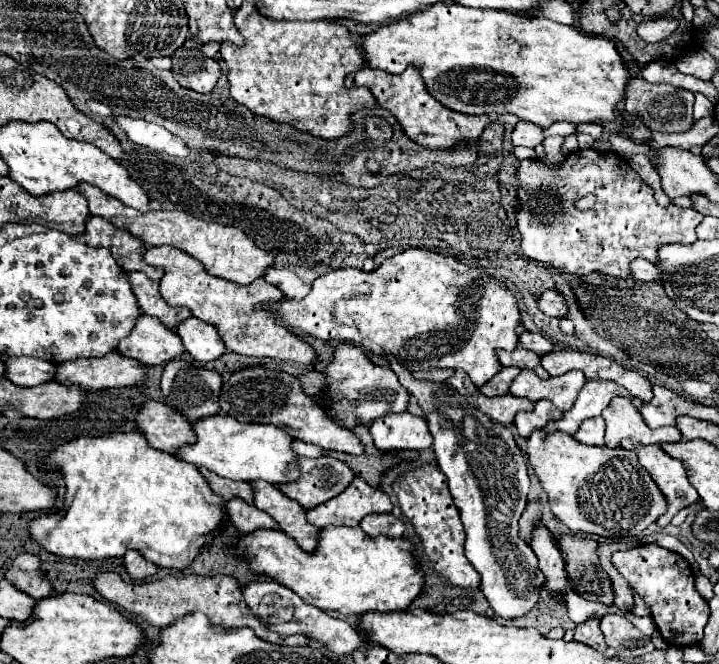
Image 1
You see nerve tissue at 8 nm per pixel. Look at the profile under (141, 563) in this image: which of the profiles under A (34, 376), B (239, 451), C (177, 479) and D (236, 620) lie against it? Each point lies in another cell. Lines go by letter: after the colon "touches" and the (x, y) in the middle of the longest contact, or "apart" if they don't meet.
A: apart
B: apart
C: touches (142, 554)
D: touches (138, 579)

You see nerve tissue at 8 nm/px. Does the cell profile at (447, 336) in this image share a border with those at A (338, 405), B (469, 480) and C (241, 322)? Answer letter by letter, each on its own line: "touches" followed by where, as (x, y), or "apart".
A: touches (355, 344)
B: touches (400, 362)
C: touches (279, 319)

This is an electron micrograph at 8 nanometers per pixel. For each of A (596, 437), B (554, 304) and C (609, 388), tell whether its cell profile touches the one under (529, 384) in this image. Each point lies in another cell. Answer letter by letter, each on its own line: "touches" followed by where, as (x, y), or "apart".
A: apart
B: apart
C: touches (576, 397)

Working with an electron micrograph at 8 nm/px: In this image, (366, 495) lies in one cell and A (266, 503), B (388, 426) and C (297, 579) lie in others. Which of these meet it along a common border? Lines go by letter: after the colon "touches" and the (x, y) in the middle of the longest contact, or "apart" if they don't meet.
A: touches (310, 522)
B: apart
C: touches (339, 525)

